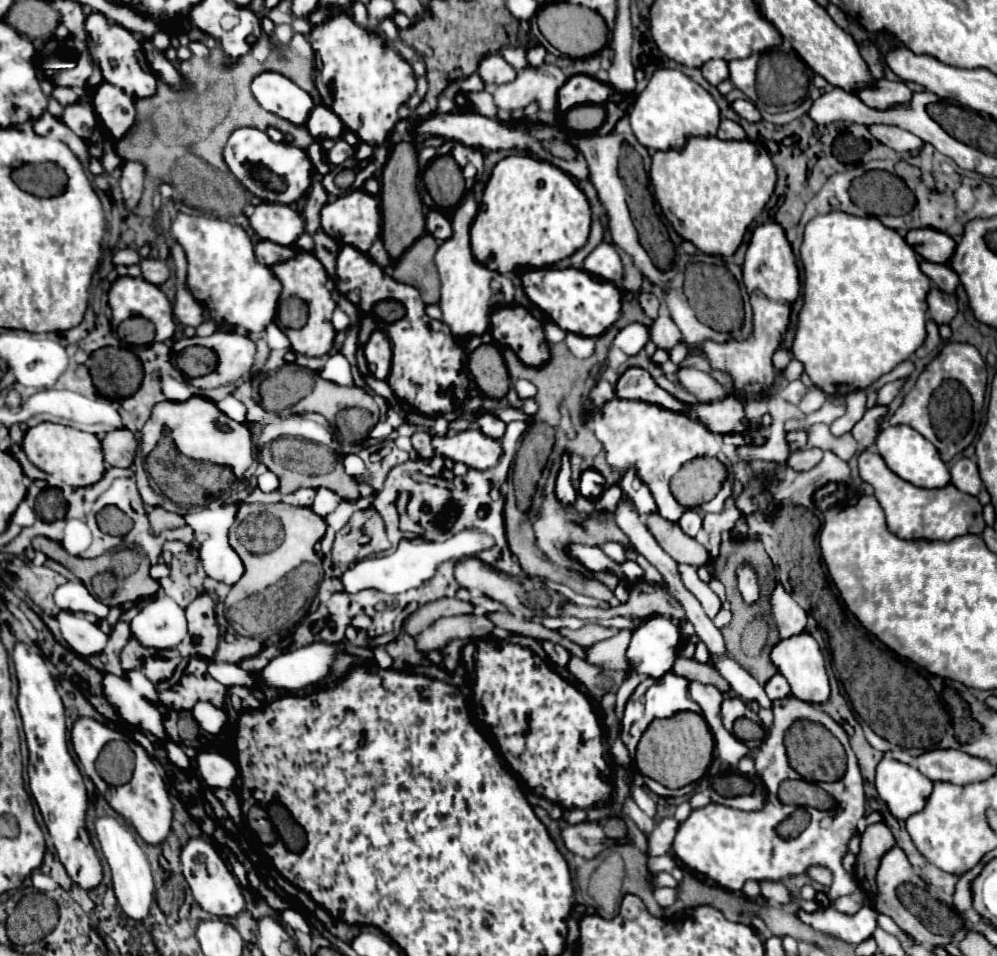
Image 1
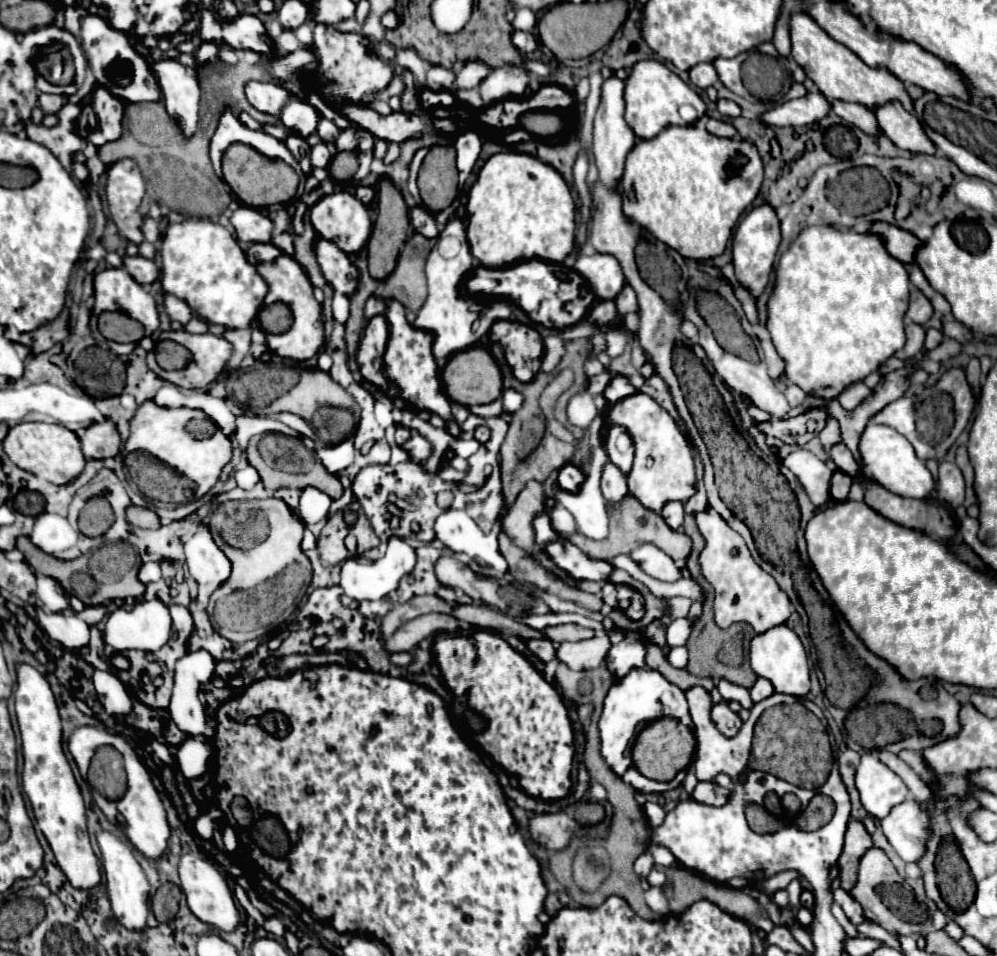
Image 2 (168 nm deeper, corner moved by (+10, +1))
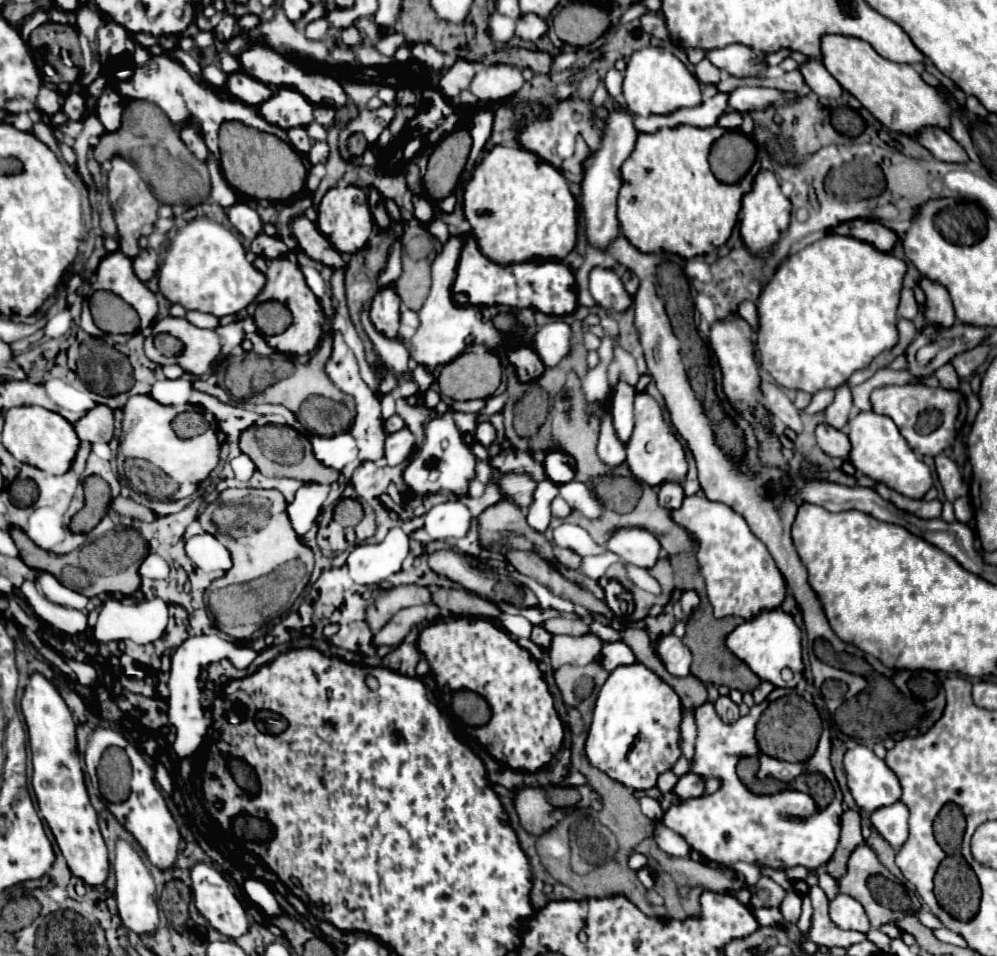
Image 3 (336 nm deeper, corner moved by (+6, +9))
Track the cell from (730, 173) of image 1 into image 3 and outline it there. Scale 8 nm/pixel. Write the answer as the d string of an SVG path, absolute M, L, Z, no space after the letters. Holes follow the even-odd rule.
M681 124L673 128L661 128L653 134L639 134L635 150L623 162L621 168L623 186L619 190L619 204L617 204L621 232L637 250L641 252L667 250L683 258L693 258L693 256L709 254L711 250L723 246L729 240L731 230L737 222L737 214L741 210L741 200L751 190L753 178L761 170L761 164L757 160L753 168L747 172L747 176L737 184L719 182L709 168L709 152L713 142L721 138L723 132L725 130L721 126L697 128L697 126Z

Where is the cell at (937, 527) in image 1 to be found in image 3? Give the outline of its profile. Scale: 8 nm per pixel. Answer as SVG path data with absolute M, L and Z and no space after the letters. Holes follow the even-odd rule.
M821 424L821 426L817 426L815 434L817 434L817 444L825 454L829 454L833 458L849 458L851 442L845 432L835 430L827 424Z

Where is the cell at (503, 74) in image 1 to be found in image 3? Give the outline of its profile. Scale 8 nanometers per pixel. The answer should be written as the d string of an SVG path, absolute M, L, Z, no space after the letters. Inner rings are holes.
M457 60L449 70L443 72L439 80L439 88L447 98L455 100L461 90L469 88L473 76L475 76L475 66L467 60Z

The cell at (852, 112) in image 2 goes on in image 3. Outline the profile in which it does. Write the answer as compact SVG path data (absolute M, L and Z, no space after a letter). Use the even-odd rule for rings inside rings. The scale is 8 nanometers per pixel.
M809 60L807 64L799 66L805 84L821 98L839 98L843 94L841 84L825 70L825 66L817 60Z

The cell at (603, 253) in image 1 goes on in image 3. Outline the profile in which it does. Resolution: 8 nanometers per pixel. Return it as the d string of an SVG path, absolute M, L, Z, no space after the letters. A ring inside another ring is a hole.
M595 266L589 272L589 290L595 302L607 312L627 310L633 304L633 298L627 294L621 276L613 268Z

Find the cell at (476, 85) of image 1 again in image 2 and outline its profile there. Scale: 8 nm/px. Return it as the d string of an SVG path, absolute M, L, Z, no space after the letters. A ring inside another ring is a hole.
M431 66L427 70L427 88L439 92L439 90L449 90L453 86L455 74L443 66Z

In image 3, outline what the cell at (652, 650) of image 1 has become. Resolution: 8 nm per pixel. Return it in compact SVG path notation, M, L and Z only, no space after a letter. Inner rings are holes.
M617 640L617 642L607 642L605 644L605 648L601 650L599 660L601 660L601 664L607 672L613 672L617 666L633 664L637 658L635 658L633 650L623 640Z

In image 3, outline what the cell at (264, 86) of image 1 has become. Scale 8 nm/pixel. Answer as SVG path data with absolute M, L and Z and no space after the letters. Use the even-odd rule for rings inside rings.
M239 72L229 76L227 90L237 100L241 100L245 104L251 104L251 106L263 104L265 100L269 100L273 96L273 88L271 86L267 86L265 82L259 82L257 78L253 78L249 74L239 74Z

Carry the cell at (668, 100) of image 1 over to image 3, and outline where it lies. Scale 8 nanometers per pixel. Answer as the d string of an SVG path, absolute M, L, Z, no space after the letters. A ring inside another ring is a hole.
M641 48L627 62L623 80L623 98L631 114L637 116L667 116L679 108L693 108L701 104L701 88L685 64L663 48Z

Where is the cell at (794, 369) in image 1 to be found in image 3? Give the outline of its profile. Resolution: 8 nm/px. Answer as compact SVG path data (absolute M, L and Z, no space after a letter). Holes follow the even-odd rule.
M743 302L739 306L739 314L749 322L749 326L753 328L753 334L757 334L759 330L759 312L757 312L757 304L755 302Z

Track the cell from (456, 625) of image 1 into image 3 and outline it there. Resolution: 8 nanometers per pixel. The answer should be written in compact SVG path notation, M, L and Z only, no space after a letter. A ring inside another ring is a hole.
M429 602L429 604L421 604L421 606L413 606L413 608L403 608L401 612L397 612L373 638L373 642L377 646L381 644L387 644L387 646L393 646L397 648L405 638L407 634L411 632L413 626L417 624L423 624L423 622L433 622L441 616L437 604Z

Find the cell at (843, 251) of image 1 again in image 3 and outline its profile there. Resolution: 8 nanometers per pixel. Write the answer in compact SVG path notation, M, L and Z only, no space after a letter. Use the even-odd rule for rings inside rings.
M827 234L789 256L765 284L759 298L761 324L757 350L763 370L769 372L779 386L805 390L809 394L845 384L855 370L869 366L877 354L899 342L897 306L905 272L907 264L893 254L877 252L869 242L839 234Z

